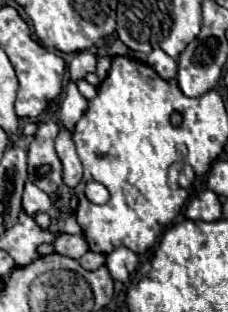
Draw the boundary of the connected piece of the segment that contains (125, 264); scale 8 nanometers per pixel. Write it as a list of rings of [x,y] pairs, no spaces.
[[[114,248],[114,252],[106,254],[106,266],[114,280],[128,282],[130,274],[138,268],[138,256],[128,248]]]

